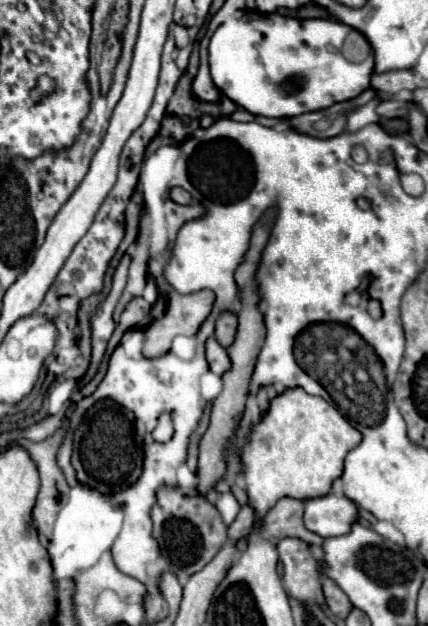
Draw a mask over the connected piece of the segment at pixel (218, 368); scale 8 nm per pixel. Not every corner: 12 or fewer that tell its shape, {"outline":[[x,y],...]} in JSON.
{"outline":[[213,336],[205,342],[209,370],[217,376],[231,366],[227,350]]}

